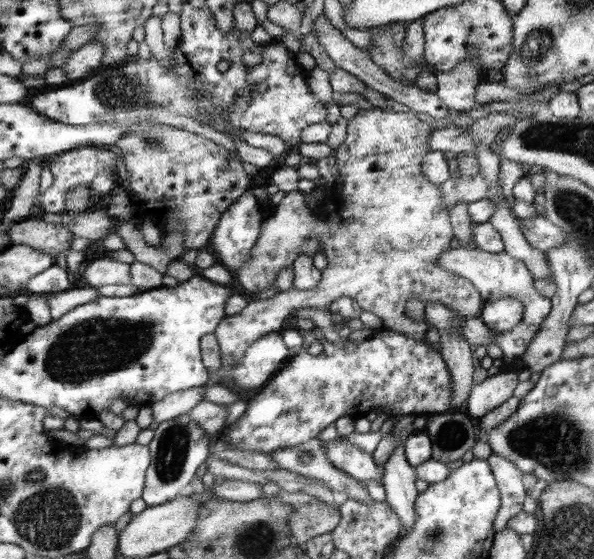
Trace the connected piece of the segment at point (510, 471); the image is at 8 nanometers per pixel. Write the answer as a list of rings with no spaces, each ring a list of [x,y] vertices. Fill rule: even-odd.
[[[491,453],[488,461],[492,466],[499,497],[501,498],[501,508],[495,516],[495,532],[497,533],[513,515],[519,514],[524,507],[527,489],[523,482],[523,473],[512,462],[498,454]]]

